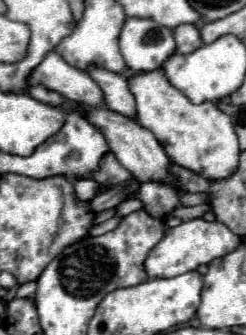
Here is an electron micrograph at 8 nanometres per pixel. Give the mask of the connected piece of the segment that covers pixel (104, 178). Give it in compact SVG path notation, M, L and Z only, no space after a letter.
M108 152L108 154L102 158L102 162L100 162L100 170L94 172L92 178L94 178L96 182L104 184L106 188L112 188L112 186L122 186L122 184L126 184L126 182L132 178L132 174L130 174L124 166L120 166L120 162L114 158L112 152Z

